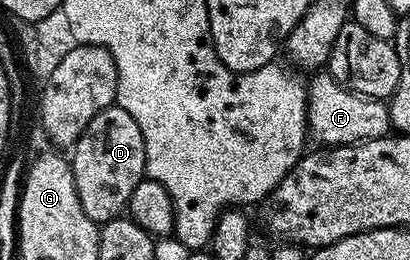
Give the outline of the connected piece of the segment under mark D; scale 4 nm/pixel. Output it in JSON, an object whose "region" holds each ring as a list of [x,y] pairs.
{"region":[[[117,106],[100,110],[74,143],[70,168],[74,171],[76,194],[80,194],[84,214],[99,226],[119,219],[127,211],[137,184],[146,176],[144,134],[140,134],[136,118]]]}

